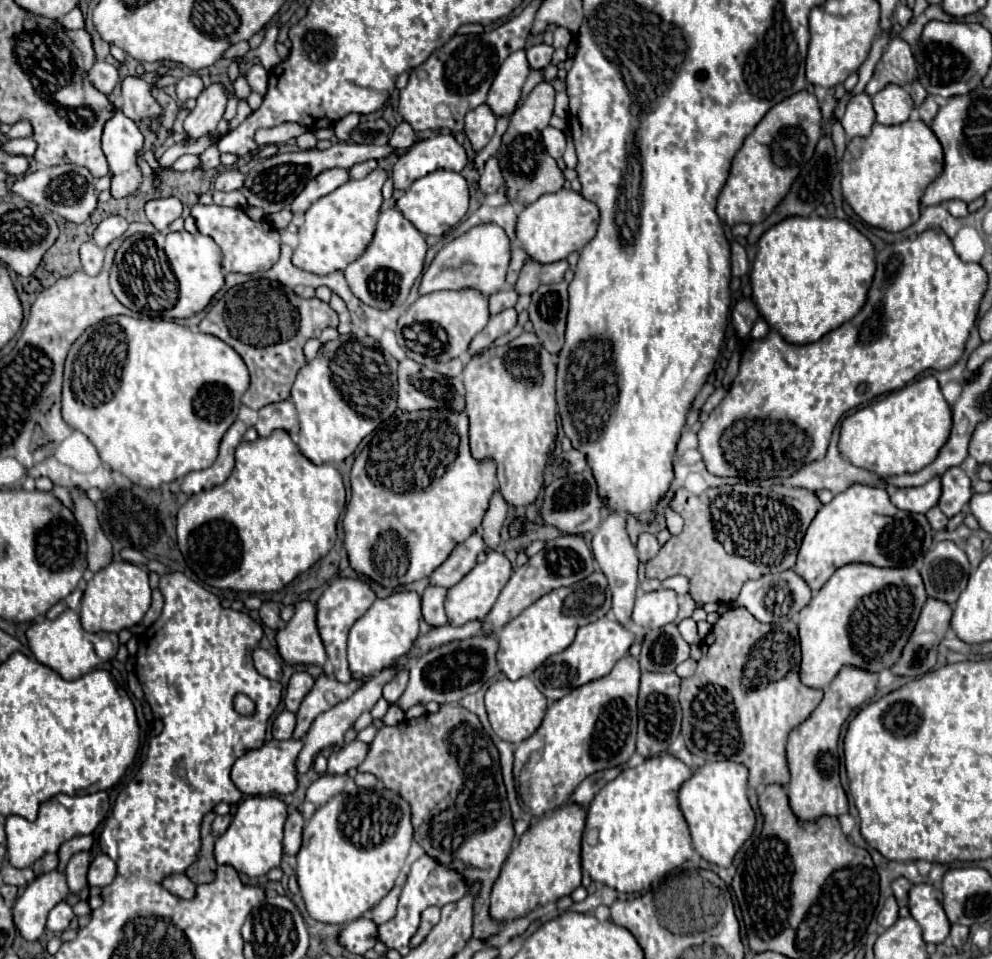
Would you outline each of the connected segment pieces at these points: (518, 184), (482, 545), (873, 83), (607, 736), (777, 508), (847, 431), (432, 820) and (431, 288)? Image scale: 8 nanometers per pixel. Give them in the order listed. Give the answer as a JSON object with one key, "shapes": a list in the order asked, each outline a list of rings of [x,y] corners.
{"shapes":[[[[540,82],[530,92],[522,108],[512,114],[512,122],[502,136],[500,150],[496,152],[496,160],[500,164],[502,178],[508,188],[510,200],[520,202],[524,206],[538,200],[542,194],[558,192],[564,186],[564,174],[558,168],[556,160],[546,152],[544,142],[542,142],[542,130],[548,126],[552,110],[554,110],[554,94],[556,92],[548,82]]],[[[474,530],[472,536],[460,544],[456,544],[456,548],[446,558],[446,562],[442,562],[432,572],[430,584],[438,584],[444,588],[458,584],[458,580],[462,580],[462,576],[466,576],[466,572],[470,572],[470,568],[474,568],[476,556],[482,550],[486,550],[486,542],[482,540],[482,534],[478,530]]],[[[890,38],[888,48],[884,50],[880,62],[876,64],[874,76],[868,82],[868,94],[882,90],[886,84],[906,86],[916,78],[916,62],[910,52],[910,46],[902,38]]],[[[626,654],[610,674],[574,688],[574,692],[548,706],[540,728],[518,744],[514,752],[514,780],[526,812],[542,816],[548,810],[560,808],[586,776],[630,760],[636,752],[638,686],[638,660]]],[[[742,480],[742,484],[738,484],[738,482],[734,482],[734,488],[710,488],[710,490],[706,490],[702,496],[692,496],[690,492],[686,492],[686,490],[678,490],[676,492],[676,496],[674,496],[674,500],[672,500],[672,504],[670,504],[670,508],[672,510],[676,510],[682,518],[684,518],[684,530],[682,530],[682,534],[678,534],[678,536],[672,536],[662,548],[660,548],[660,552],[658,552],[658,556],[656,558],[652,558],[650,562],[646,562],[646,578],[658,578],[658,580],[666,580],[668,576],[676,576],[676,574],[682,574],[682,576],[688,576],[690,578],[690,596],[692,596],[692,600],[696,602],[696,606],[698,608],[702,608],[704,604],[708,604],[708,602],[716,602],[716,604],[730,604],[730,602],[734,602],[736,598],[738,598],[738,594],[740,594],[740,588],[742,588],[742,584],[746,582],[746,580],[752,580],[752,578],[760,578],[760,576],[764,576],[764,574],[768,574],[768,572],[784,572],[784,570],[790,570],[794,564],[796,564],[796,554],[798,554],[798,548],[800,548],[800,544],[802,544],[802,538],[804,538],[804,534],[806,534],[806,528],[810,526],[810,522],[812,522],[812,518],[816,516],[816,512],[820,510],[820,500],[818,500],[818,496],[814,494],[814,492],[810,492],[810,490],[804,490],[804,488],[786,488],[786,486],[782,486],[782,484],[762,484],[760,480],[752,480],[752,482],[748,482],[748,480]]],[[[924,376],[904,386],[900,394],[890,392],[846,416],[840,426],[838,448],[842,456],[858,468],[866,468],[880,476],[900,476],[932,464],[946,444],[950,428],[952,412],[940,392],[938,380],[934,376]]],[[[442,704],[436,714],[404,720],[398,726],[382,726],[358,772],[374,774],[386,788],[410,800],[412,822],[418,828],[416,842],[436,862],[458,872],[466,884],[480,886],[478,896],[474,896],[472,936],[486,942],[498,934],[500,924],[488,912],[490,890],[510,854],[514,820],[502,782],[498,750],[486,736],[478,716],[462,706]]],[[[490,222],[478,224],[464,232],[462,236],[448,242],[434,258],[430,268],[422,276],[420,294],[430,294],[436,290],[464,290],[474,288],[484,296],[492,296],[506,288],[506,270],[510,264],[510,238],[506,232]]]]}

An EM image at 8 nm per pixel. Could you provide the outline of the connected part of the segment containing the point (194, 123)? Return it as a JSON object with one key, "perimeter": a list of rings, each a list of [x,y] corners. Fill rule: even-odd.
{"perimeter":[[[212,84],[212,86],[204,88],[204,92],[198,96],[196,108],[184,120],[186,140],[198,140],[198,138],[214,132],[216,124],[224,116],[226,100],[228,100],[228,96],[226,96],[222,84]]]}

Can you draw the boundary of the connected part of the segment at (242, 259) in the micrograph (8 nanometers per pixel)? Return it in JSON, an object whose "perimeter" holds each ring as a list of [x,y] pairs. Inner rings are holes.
{"perimeter":[[[196,204],[190,214],[196,218],[198,232],[208,234],[220,246],[222,268],[226,272],[254,274],[254,272],[264,272],[278,262],[282,252],[280,234],[270,222],[266,220],[254,222],[240,208],[222,208],[216,204],[210,204],[210,206]]]}

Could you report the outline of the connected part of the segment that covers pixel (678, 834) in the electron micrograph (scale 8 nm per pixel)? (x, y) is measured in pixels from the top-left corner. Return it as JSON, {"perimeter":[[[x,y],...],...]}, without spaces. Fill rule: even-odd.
{"perimeter":[[[664,754],[656,758],[648,758],[644,764],[636,768],[628,768],[620,772],[612,782],[608,782],[588,806],[588,818],[582,838],[582,868],[590,874],[594,882],[602,882],[618,892],[642,892],[650,884],[660,882],[666,874],[681,867],[686,860],[692,858],[692,838],[688,832],[688,824],[678,804],[680,786],[692,776],[692,770],[678,758]],[[590,828],[598,830],[598,842],[588,844],[586,832]]]}

